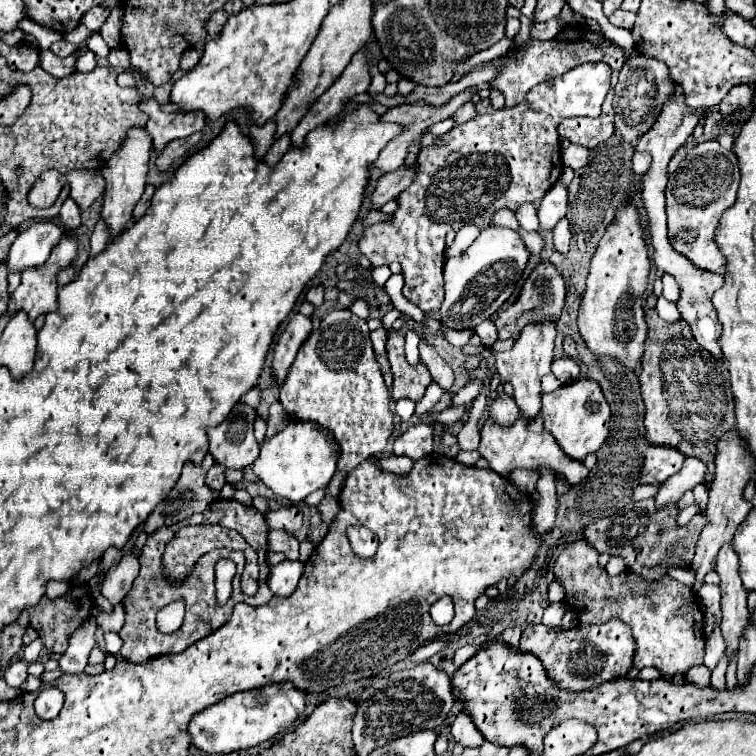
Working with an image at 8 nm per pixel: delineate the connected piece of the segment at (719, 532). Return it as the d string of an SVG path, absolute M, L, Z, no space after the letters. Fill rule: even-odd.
M730 430L728 436L722 436L720 440L720 448L718 448L718 456L716 456L716 478L710 484L710 500L708 500L708 508L706 508L706 516L708 516L708 524L700 534L698 540L698 548L696 548L696 556L692 562L692 568L696 572L698 582L694 584L694 590L698 590L704 582L704 576L712 570L714 558L720 552L722 544L726 540L732 540L738 524L748 516L748 512L752 510L752 502L746 502L742 498L742 490L744 486L750 482L752 478L752 470L754 470L754 460L748 452L748 448L744 448L744 440L736 430Z

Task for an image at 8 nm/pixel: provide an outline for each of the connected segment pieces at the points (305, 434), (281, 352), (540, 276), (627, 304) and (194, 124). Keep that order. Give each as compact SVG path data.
M290 420L282 432L260 444L260 456L254 462L252 470L276 496L288 498L292 502L302 502L310 492L324 488L332 480L338 458L340 446L328 430L320 428L318 424Z
M294 314L288 320L284 332L278 336L276 346L274 346L274 360L272 360L272 380L274 380L274 384L280 386L284 382L286 372L296 358L296 352L306 342L310 332L312 332L310 318L306 318L302 314Z
M540 262L540 266L530 274L524 282L518 300L496 314L494 324L498 328L498 340L516 340L526 324L542 324L542 322L556 322L560 318L564 306L564 280L560 272L550 262Z
M620 204L616 220L608 224L592 256L586 292L580 304L578 328L588 348L602 356L614 356L628 368L638 368L646 340L644 290L650 274L646 232L634 204Z
M144 96L140 102L140 108L148 112L150 120L146 124L148 134L152 136L152 146L156 152L162 152L168 142L176 138L186 138L194 132L200 132L204 128L204 114L202 112L190 112L190 114L180 114L180 112L162 112L158 102L150 96Z

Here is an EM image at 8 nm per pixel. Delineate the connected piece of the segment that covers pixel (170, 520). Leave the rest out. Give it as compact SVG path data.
M192 462L184 464L182 474L172 488L168 500L156 506L156 510L144 524L144 532L156 532L162 526L176 524L176 520L180 522L184 518L190 518L190 514L194 512L204 512L212 502L212 492L206 486L204 478L206 472L200 466L194 466Z

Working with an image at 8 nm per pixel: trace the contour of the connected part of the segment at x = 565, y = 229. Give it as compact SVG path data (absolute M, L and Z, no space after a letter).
M562 218L560 224L554 226L552 234L554 234L554 248L556 248L562 256L566 256L568 244L570 244L570 226L568 226L568 220Z

